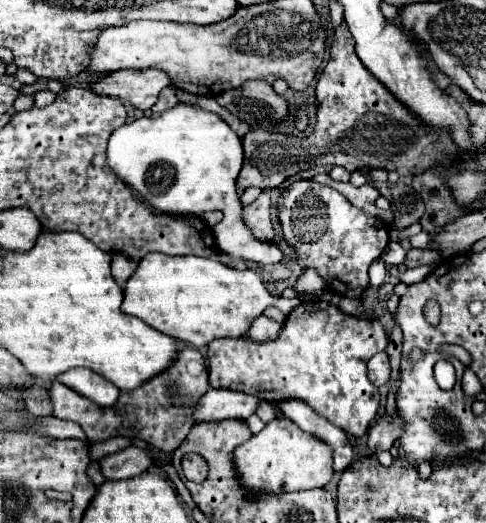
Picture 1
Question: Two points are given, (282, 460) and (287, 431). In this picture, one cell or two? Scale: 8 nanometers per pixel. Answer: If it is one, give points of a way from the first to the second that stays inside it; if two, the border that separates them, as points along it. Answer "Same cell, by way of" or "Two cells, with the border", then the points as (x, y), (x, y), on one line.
Same cell, by way of (284, 446)

